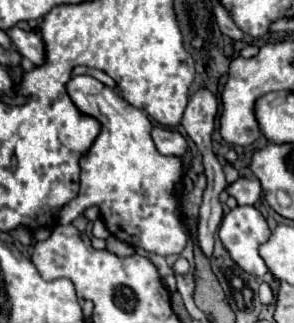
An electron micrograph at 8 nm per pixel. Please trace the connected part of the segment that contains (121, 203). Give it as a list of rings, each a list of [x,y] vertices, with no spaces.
[[[87,74],[71,76],[65,88],[75,108],[101,124],[101,132],[81,156],[81,190],[75,200],[61,208],[59,224],[71,224],[83,210],[95,204],[101,208],[101,218],[115,238],[161,256],[181,254],[187,244],[187,232],[175,196],[175,188],[183,178],[181,158],[157,152],[147,114],[131,106],[113,88]]]

